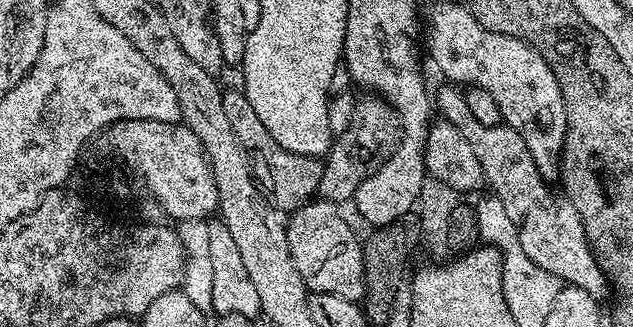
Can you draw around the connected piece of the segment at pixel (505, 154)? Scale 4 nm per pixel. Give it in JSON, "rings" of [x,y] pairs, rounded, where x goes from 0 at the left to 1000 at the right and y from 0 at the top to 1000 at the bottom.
{"rings":[[[720,266],[708,269],[714,272],[695,272],[690,284],[687,275],[687,330],[692,336],[694,355],[700,367],[709,370],[717,388],[724,388],[724,401],[730,401],[730,413],[739,428],[742,450],[749,450],[749,474],[755,474],[755,498],[765,526],[765,554],[777,575],[773,581],[780,599],[793,609],[793,633],[799,633],[799,657],[806,657],[806,670],[818,706],[818,743],[825,743],[825,768],[831,768],[831,780],[837,780],[837,792],[844,792],[844,804],[850,804],[850,817],[869,829],[869,841],[882,841],[891,872],[919,878],[919,890],[932,890],[932,902],[938,902],[942,920],[953,924],[954,905],[962,905],[964,862],[954,838],[954,820],[948,813],[940,774],[935,771],[913,645],[907,645],[907,633],[896,609],[886,609],[883,599],[878,606],[866,581],[870,578],[867,557],[859,550],[850,511],[844,505],[844,486],[837,474],[837,462],[831,462],[831,437],[825,437],[825,413],[818,413],[818,401],[812,401],[795,376],[787,382],[755,376],[755,364],[749,364],[749,352],[742,352],[742,327],[736,327],[731,281]]]}

